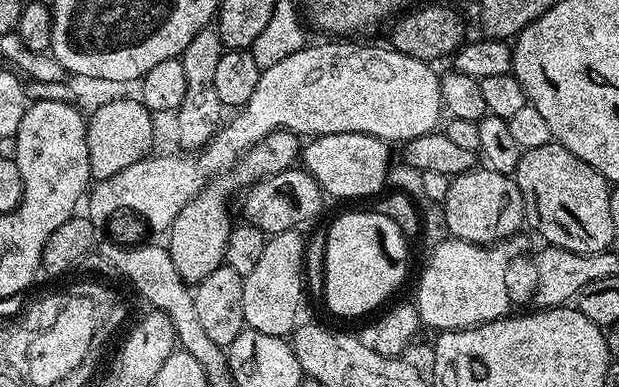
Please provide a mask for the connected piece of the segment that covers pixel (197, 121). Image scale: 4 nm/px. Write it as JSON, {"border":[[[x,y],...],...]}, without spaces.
{"border":[[[205,28],[186,44],[184,53],[180,55],[180,63],[186,72],[186,96],[182,96],[180,109],[175,111],[176,134],[185,151],[195,152],[206,145],[222,125],[222,107],[214,89],[214,71],[218,68],[218,60],[222,60],[225,49],[220,34],[215,28]]]}

